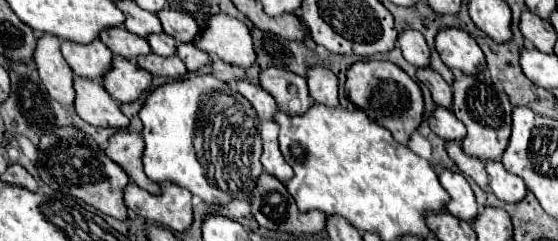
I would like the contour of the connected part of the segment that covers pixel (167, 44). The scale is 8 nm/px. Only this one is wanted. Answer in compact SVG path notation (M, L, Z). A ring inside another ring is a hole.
M159 32L159 34L151 34L147 36L147 42L151 46L151 50L159 56L173 56L175 54L175 38L173 36L167 36L165 32Z

